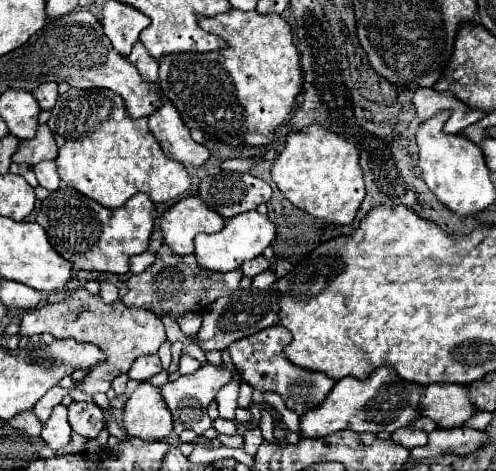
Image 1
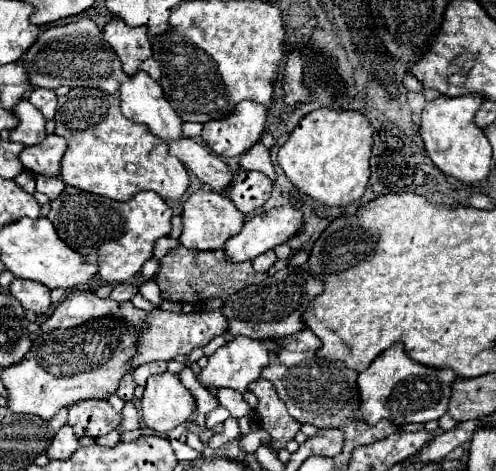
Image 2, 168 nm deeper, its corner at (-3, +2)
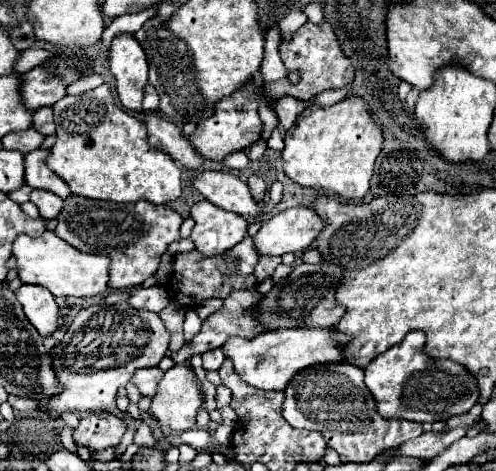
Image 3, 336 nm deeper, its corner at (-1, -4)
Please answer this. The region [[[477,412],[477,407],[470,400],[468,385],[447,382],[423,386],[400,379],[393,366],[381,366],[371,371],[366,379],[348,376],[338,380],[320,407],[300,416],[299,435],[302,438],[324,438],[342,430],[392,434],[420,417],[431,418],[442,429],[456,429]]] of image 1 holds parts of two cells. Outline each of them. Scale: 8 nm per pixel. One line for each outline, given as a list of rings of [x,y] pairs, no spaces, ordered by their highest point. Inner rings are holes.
[[[393,366],[375,368],[366,379],[343,377],[333,386],[333,390],[320,407],[306,411],[300,416],[299,435],[302,438],[324,438],[334,431],[342,430],[374,434],[385,431],[392,434],[422,417],[420,395],[423,388],[422,384],[400,379]]]
[[[435,383],[424,386],[422,395],[420,395],[421,416],[431,418],[442,429],[462,427],[477,412],[477,407],[470,400],[468,385]]]

